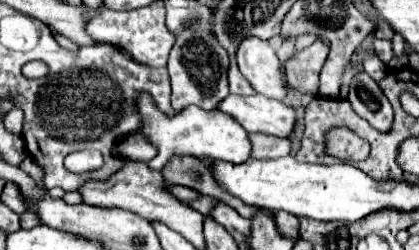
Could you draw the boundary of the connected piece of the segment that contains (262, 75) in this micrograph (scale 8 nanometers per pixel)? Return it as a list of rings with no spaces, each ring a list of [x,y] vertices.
[[[257,36],[243,38],[239,42],[235,60],[241,74],[249,80],[249,84],[259,94],[273,100],[285,98],[287,86],[283,84],[283,78],[279,72],[279,60],[269,40],[261,40]]]

